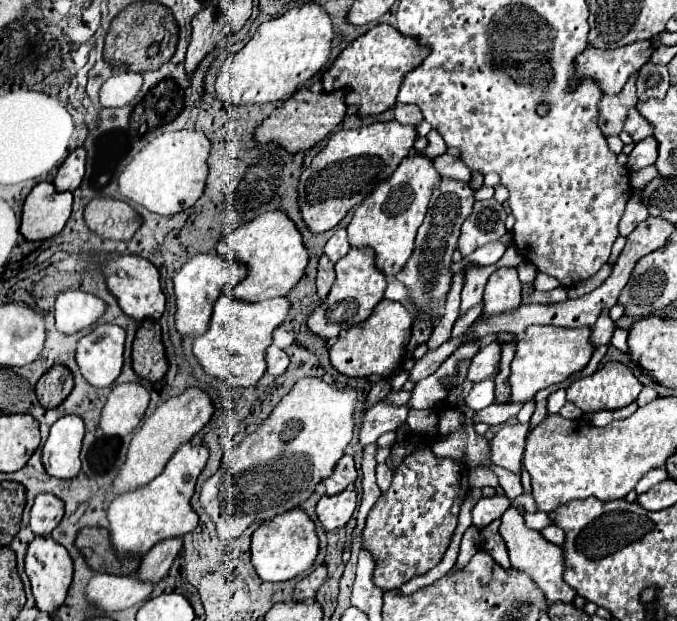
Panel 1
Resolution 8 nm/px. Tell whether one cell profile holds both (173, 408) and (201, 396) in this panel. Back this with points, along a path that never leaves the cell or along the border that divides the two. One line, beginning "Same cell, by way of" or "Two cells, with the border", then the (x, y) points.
Same cell, by way of (185, 399)

